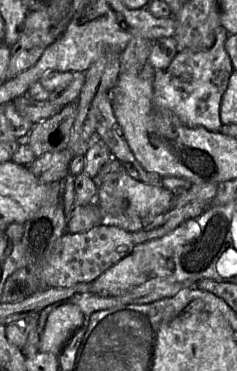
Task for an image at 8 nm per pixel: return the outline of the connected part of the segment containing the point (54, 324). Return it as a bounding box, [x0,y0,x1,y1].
[39,302,85,355]

